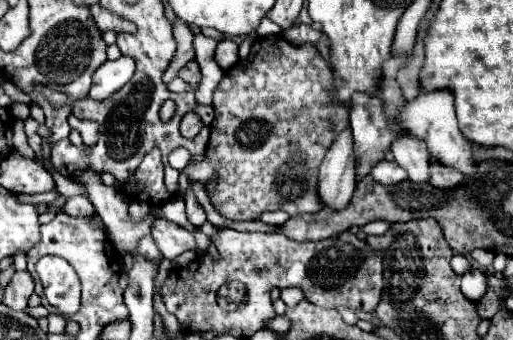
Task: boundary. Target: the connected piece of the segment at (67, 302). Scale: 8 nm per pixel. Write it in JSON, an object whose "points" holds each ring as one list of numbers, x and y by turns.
{"points":[[44,256,36,264,45,298,61,314,75,314,80,308,81,284,73,267,63,258]]}

